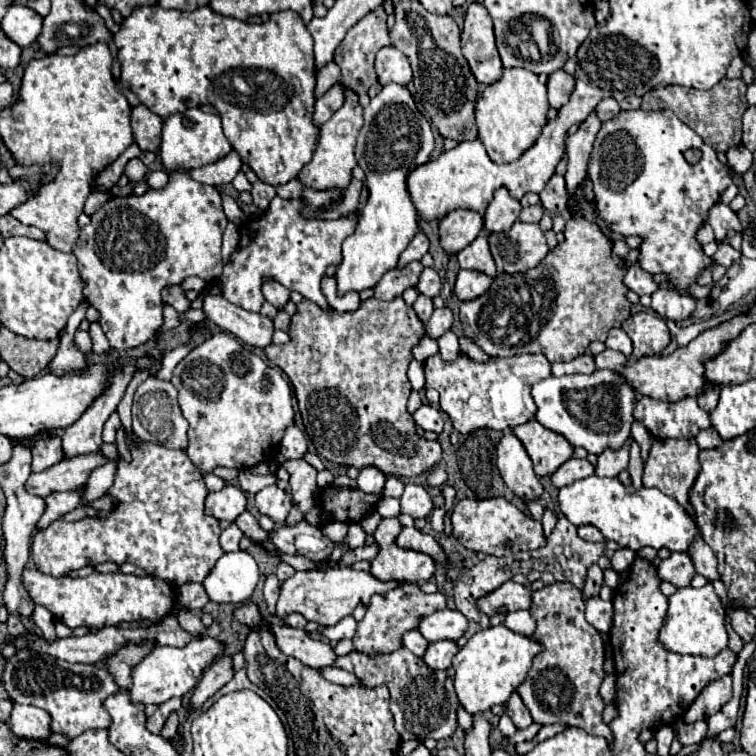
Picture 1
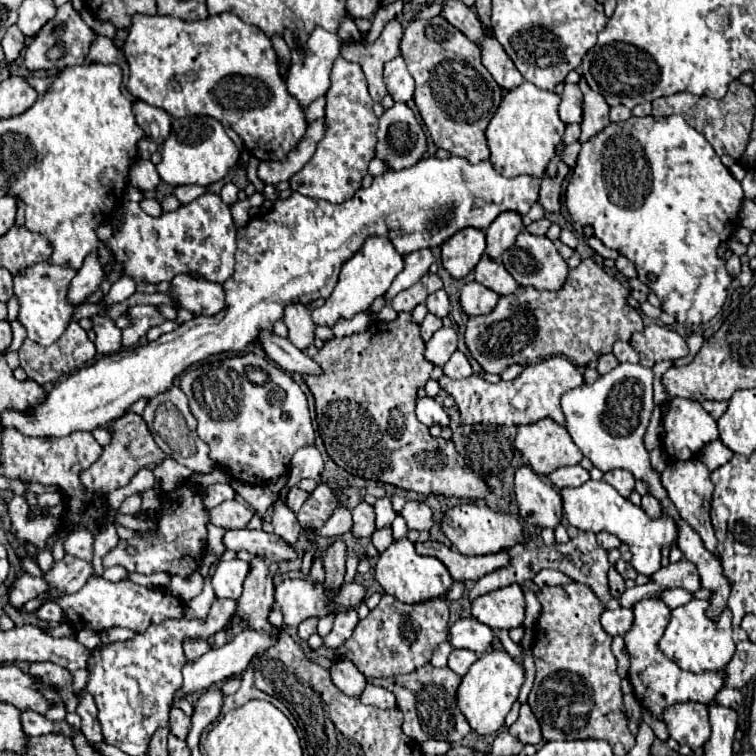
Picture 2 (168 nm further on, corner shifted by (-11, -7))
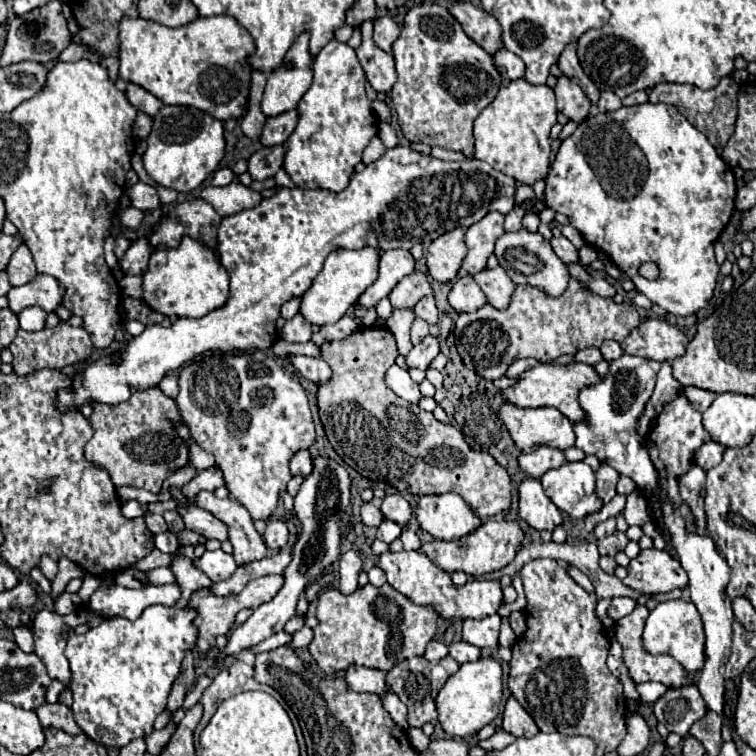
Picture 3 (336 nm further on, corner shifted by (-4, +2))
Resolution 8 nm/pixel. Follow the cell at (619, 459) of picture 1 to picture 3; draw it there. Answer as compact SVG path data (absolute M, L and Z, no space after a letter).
M602 463L602 467L596 471L596 497L602 503L608 503L616 495L616 483L618 483L618 471L610 465Z

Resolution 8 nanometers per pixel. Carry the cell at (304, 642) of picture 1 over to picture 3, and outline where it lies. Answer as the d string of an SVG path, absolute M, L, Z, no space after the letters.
M352 665L346 671L346 681L354 691L370 691L380 697L390 691L390 687L386 683L386 671L380 671L380 669Z

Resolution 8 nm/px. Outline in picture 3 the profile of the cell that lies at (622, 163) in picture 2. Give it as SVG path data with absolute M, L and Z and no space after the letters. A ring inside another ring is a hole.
M642 103L586 117L586 121L562 141L544 181L544 205L556 213L564 213L586 243L608 255L652 303L682 317L706 307L720 271L714 259L714 237L718 239L732 219L736 177L732 167L728 167L708 143L706 135L690 125L674 105ZM646 261L658 265L660 277L656 281L648 281L638 273L638 267Z

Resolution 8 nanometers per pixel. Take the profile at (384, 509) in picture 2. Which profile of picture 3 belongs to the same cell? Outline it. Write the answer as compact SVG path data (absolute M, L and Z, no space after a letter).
M364 503L360 513L362 513L362 523L368 525L368 527L378 527L384 519L384 517L380 517L380 509L374 507L372 503Z

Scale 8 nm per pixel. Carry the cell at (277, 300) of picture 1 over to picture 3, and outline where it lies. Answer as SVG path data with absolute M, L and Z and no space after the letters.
M296 313L292 319L286 321L286 325L282 329L282 337L292 343L308 343L312 337L310 327L312 325L308 321L304 321L304 317L300 317L300 313Z

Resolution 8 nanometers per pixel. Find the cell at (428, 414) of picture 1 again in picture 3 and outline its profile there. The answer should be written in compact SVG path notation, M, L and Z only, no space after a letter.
M396 363L386 371L386 385L388 385L398 397L404 397L406 401L418 403L418 401L422 399L420 389L418 389L418 383L412 381L412 377L408 375L408 369L398 367Z

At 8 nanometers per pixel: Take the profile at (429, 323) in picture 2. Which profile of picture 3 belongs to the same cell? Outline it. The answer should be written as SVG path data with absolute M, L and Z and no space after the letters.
M414 319L412 329L410 329L410 341L412 341L412 345L418 345L418 343L428 335L428 327L430 327L430 325L424 325L424 321Z

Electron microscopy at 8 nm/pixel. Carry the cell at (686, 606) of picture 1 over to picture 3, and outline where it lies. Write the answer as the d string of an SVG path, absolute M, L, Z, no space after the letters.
M680 599L658 603L658 607L652 609L646 619L642 643L644 643L644 649L652 655L674 657L688 673L696 673L704 665L704 657L702 657L704 629L702 629L702 619L692 603L684 603Z

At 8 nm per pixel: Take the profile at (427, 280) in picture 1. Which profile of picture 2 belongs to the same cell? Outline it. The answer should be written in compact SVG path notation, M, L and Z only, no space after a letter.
M441 288L441 290L437 290L437 292L433 292L429 298L427 298L427 308L429 308L429 312L433 312L435 316L439 316L439 318L443 318L443 316L447 316L449 314L449 298L447 298L447 292Z

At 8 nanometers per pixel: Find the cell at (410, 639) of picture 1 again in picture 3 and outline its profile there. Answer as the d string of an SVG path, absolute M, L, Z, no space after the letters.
M430 641L428 647L426 647L426 653L424 653L424 657L428 661L438 661L438 659L442 659L446 655L448 655L448 647L442 641Z

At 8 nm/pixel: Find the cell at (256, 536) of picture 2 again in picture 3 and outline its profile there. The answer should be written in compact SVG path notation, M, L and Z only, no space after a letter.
M176 491L174 497L176 501L176 513L184 519L186 529L204 535L206 539L218 539L218 541L226 541L228 539L228 531L224 529L224 525L220 525L220 521L216 521L216 517L212 517L212 513L200 509L196 503L188 501L182 491Z

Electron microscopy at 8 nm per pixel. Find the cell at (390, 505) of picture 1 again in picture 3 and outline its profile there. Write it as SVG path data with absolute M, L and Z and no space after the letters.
M382 521L378 527L378 539L392 543L396 537L400 537L400 527L394 521Z

